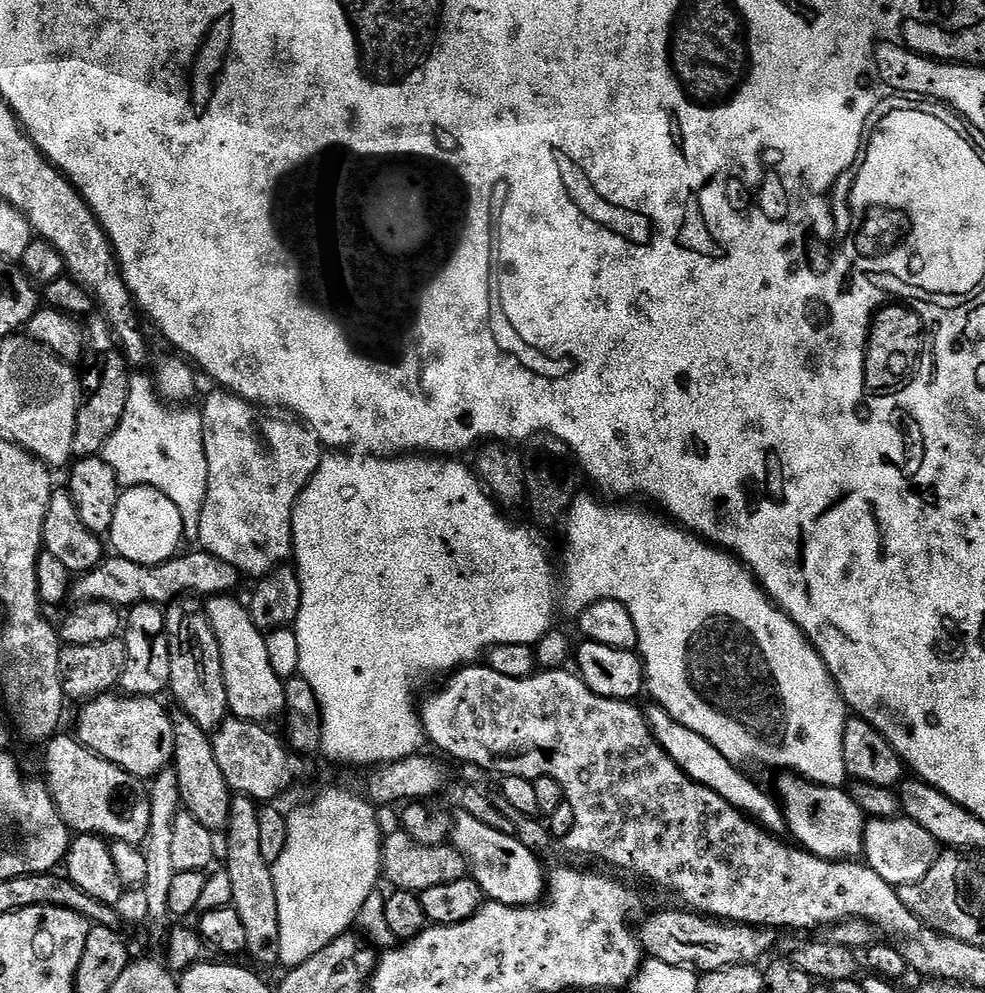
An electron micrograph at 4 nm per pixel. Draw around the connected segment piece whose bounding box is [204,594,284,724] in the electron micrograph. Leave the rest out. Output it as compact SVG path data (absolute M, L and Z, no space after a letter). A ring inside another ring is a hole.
M232 594L207 597L204 604L204 613L208 615L210 626L218 638L220 657L222 658L222 670L226 678L226 694L228 695L228 710L235 719L253 720L256 724L272 722L284 711L284 680L278 674L274 674L274 666L270 666L270 654L266 654L265 633L250 618L247 607L236 601Z

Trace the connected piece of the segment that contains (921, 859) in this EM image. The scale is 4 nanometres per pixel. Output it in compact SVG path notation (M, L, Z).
M908 817L869 819L864 825L863 859L878 878L886 878L886 882L897 889L922 882L922 878L930 874L930 866L934 866L937 855L938 845L934 837Z

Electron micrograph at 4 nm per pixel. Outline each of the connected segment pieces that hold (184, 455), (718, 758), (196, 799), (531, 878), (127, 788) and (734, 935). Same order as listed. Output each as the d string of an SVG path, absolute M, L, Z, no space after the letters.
M133 375L128 382L128 397L126 398L126 410L122 414L122 418L118 422L118 426L114 430L114 434L110 434L110 438L104 447L102 458L110 466L110 470L114 470L116 481L120 483L121 489L129 488L153 488L162 494L166 494L166 498L170 498L170 502L174 502L174 506L178 506L178 514L182 514L182 522L184 523L184 540L194 542L200 540L200 519L202 518L202 506L206 502L206 490L208 489L208 463L206 462L206 446L204 445L204 435L202 434L202 418L197 409L192 406L169 406L165 401L156 395L156 390L151 379L148 380L144 376Z
M651 705L651 709L647 709L646 717L648 724L651 727L652 733L655 734L657 742L662 746L670 758L674 759L674 762L679 768L692 780L698 782L700 785L706 786L708 789L714 790L720 797L725 798L726 802L730 802L732 806L743 812L744 815L752 817L757 820L757 823L764 829L765 832L773 834L784 834L788 832L788 824L785 822L784 811L781 805L772 797L772 799L750 778L748 778L737 765L729 762L721 751L717 747L711 746L710 742L706 741L706 738L697 734L694 730L690 730L689 727L682 726L677 722L664 708L659 705Z
M179 710L171 713L171 725L174 726L172 770L178 778L181 805L212 833L224 832L228 825L232 792L214 760L211 737L189 715Z
M457 810L450 816L450 843L466 858L471 879L478 882L489 901L511 908L536 906L546 896L546 872L541 857L536 856L511 831L499 832L474 818L474 814Z
M57 734L47 741L42 773L58 814L68 823L73 833L143 845L148 837L152 817L149 785L139 776L91 752L75 735L64 735Z
M674 908L656 912L638 924L640 947L651 959L666 962L666 966L678 966L697 974L726 970L730 966L756 964L776 944L777 933L773 929L750 924L721 922L699 912Z

